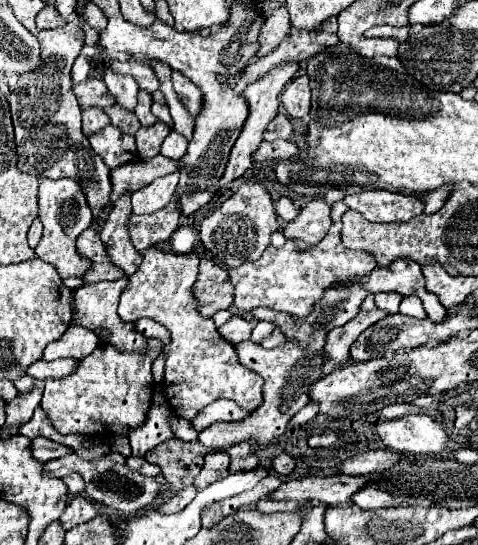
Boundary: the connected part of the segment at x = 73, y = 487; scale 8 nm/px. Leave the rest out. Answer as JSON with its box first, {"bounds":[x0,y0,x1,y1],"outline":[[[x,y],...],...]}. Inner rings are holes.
{"bounds":[62,472,84,496],"outline":[[[76,472],[64,476],[62,480],[64,480],[64,484],[68,486],[68,492],[70,492],[72,496],[76,496],[76,494],[80,494],[80,492],[84,490],[84,478],[82,478],[80,474],[76,474]]]}

